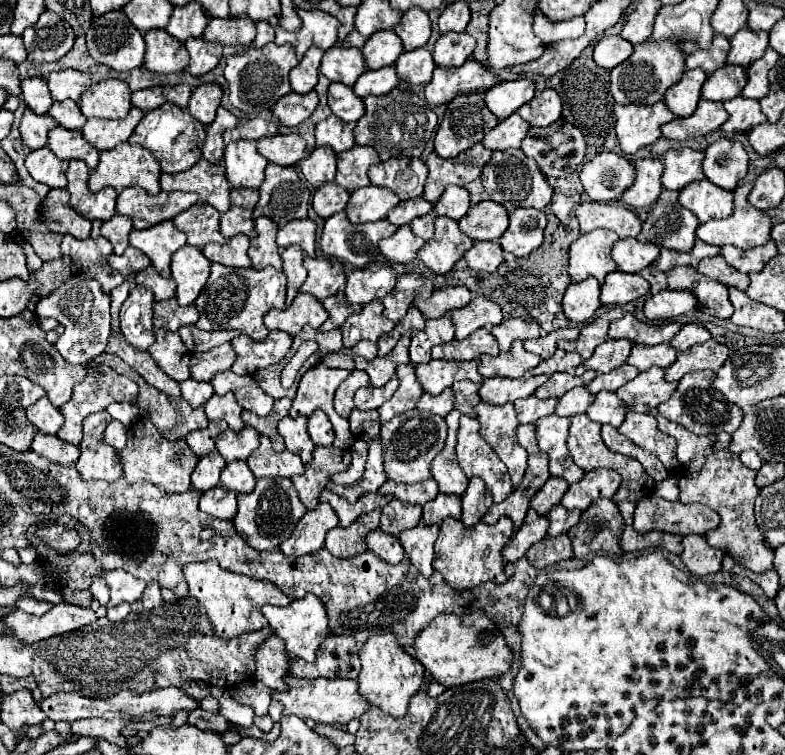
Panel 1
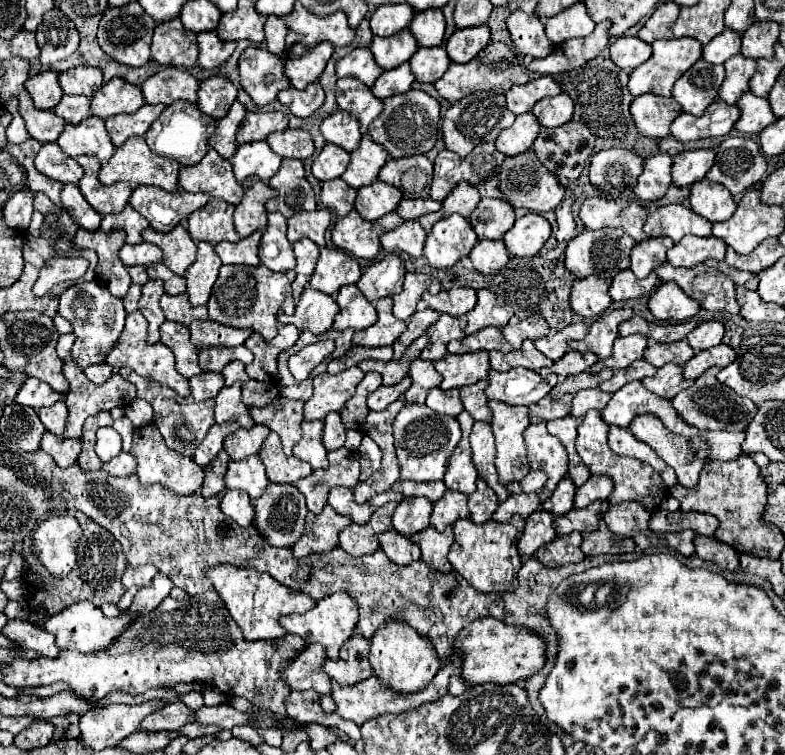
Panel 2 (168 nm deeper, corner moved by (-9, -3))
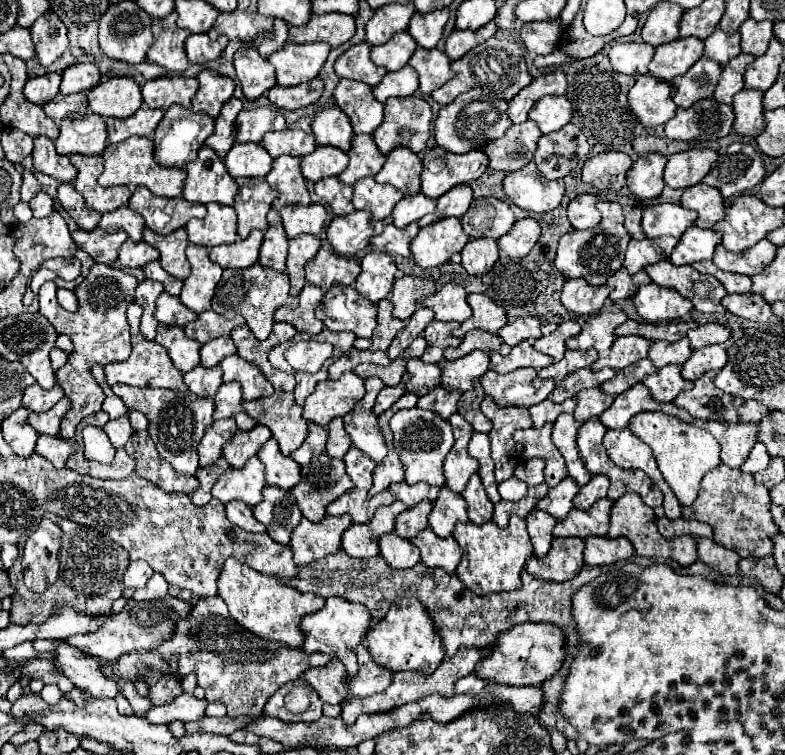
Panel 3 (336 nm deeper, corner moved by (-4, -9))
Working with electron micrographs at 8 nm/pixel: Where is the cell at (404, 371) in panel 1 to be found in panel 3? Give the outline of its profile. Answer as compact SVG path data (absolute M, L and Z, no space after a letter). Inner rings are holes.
M412 358L408 362L408 372L410 372L410 382L408 382L408 390L416 392L418 396L428 394L432 388L436 388L440 384L440 366L438 364L426 364L420 358Z

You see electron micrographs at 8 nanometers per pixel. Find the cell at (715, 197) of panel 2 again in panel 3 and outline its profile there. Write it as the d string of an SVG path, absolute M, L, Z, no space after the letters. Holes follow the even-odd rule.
M706 184L690 186L684 190L680 202L684 208L698 212L696 226L700 228L714 228L714 224L724 218L724 198L720 190L712 186Z

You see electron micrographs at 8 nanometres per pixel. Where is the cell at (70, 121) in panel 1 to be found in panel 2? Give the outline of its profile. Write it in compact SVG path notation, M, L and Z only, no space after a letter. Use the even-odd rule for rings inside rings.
M63 96L61 102L53 108L53 112L57 116L61 116L65 122L69 122L69 124L75 126L81 120L85 120L85 118L91 116L89 98L85 98L85 96Z

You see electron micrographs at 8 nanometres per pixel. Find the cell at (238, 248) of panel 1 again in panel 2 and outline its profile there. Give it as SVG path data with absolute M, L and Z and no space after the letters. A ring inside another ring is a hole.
M253 232L249 238L241 238L235 244L231 244L231 242L215 244L215 252L223 264L257 266L259 264L259 256L257 256L259 240L261 240L261 232Z

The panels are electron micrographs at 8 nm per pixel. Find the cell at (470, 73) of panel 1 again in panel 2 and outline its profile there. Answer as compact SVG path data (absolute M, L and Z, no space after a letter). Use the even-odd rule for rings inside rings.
M489 42L487 48L479 52L469 64L451 64L449 70L435 82L435 88L441 98L453 104L471 92L491 92L491 90L501 92L503 84L505 84L505 90L509 90L513 84L525 84L527 80L529 78L523 72L521 62L513 52L513 48L505 46L503 42Z

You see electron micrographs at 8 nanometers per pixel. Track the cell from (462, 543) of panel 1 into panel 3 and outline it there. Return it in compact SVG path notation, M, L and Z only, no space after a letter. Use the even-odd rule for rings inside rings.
M518 514L510 516L508 528L498 528L498 524L494 522L488 522L484 526L478 526L474 522L460 524L454 530L454 538L464 552L462 562L456 568L456 574L468 590L472 590L478 596L486 596L492 592L518 590L522 586L520 572L524 568L526 558L532 556L534 550L526 532L526 522Z

